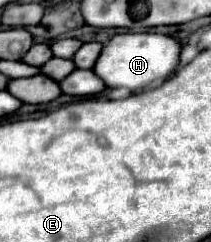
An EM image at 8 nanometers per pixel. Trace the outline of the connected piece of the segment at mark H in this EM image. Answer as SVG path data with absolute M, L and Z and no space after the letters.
M116 34L102 50L96 60L94 72L106 82L108 88L130 88L132 92L140 92L148 88L154 80L166 80L174 74L180 64L182 44L172 36L164 34Z

